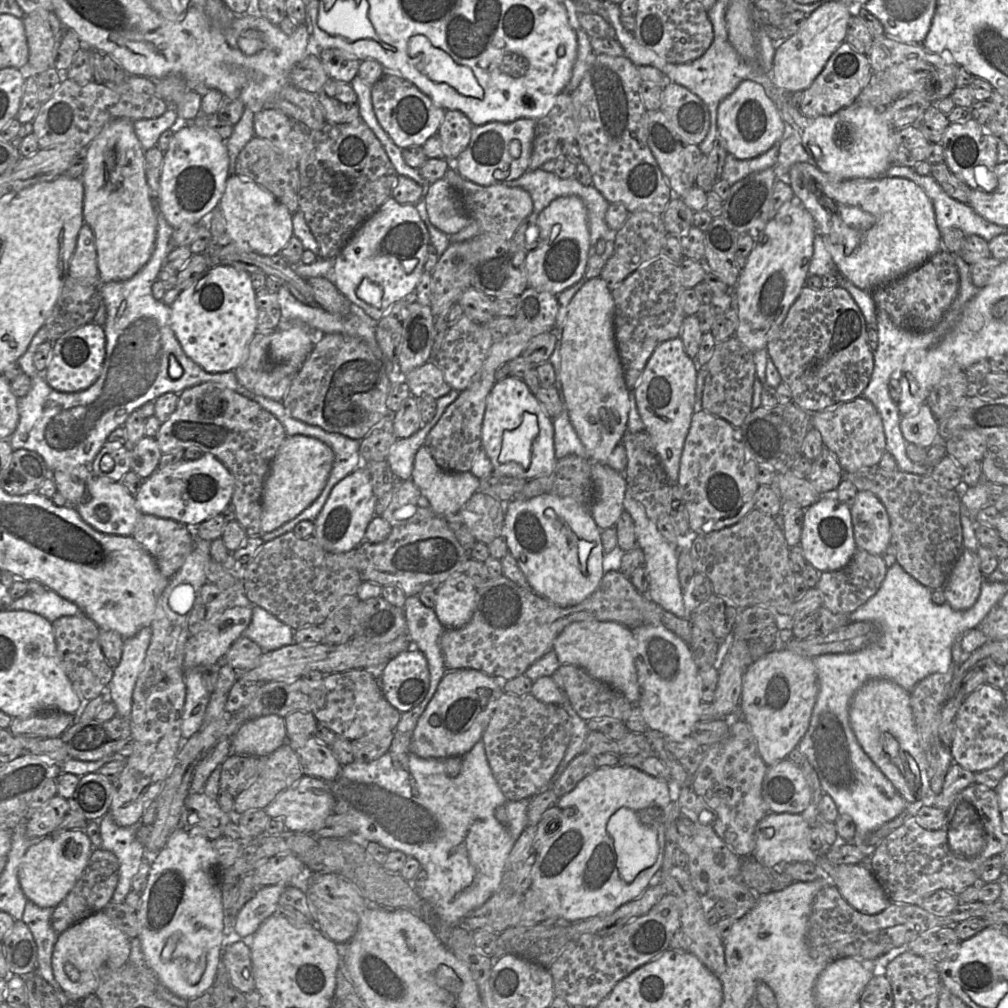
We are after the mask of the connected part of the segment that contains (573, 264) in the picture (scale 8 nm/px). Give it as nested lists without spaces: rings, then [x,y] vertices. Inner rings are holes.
[[[578,196],[558,197],[539,213],[538,227],[537,245],[526,254],[528,285],[538,292],[551,292],[558,295],[585,278],[590,256],[588,210]]]

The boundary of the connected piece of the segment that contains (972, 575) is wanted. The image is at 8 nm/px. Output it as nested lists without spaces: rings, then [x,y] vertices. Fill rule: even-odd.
[[[963,548],[948,575],[943,591],[954,610],[967,610],[978,599],[983,575],[976,552]]]

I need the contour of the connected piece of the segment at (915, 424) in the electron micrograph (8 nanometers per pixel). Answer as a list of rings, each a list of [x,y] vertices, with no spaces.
[[[926,403],[920,405],[914,413],[901,417],[900,430],[906,443],[925,449],[939,440],[938,421]]]

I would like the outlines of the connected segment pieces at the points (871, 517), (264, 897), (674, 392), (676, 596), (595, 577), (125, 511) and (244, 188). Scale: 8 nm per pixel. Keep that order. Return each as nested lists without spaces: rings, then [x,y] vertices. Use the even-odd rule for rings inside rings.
[[[857,491],[850,514],[856,547],[881,556],[890,544],[890,521],[882,502],[871,492]]]
[[[262,886],[255,896],[244,904],[233,919],[239,939],[251,938],[267,918],[278,913],[279,898],[287,886]]]
[[[677,337],[656,347],[633,389],[639,415],[652,438],[653,451],[671,483],[678,482],[680,459],[694,413],[696,378],[694,360],[687,355],[681,338]]]
[[[627,489],[625,493],[625,511],[631,515],[634,521],[636,547],[639,547],[644,554],[643,566],[649,581],[647,596],[663,610],[678,618],[686,618],[683,593],[677,571],[677,546],[663,538],[657,529],[656,522],[647,516],[645,508],[633,497],[631,491]]]
[[[542,494],[527,500],[512,499],[505,505],[502,537],[510,554],[516,559],[531,590],[561,607],[582,602],[600,583],[604,575],[601,531],[590,513],[590,507],[580,505],[569,497]]]
[[[92,477],[87,485],[85,501],[75,507],[80,517],[95,530],[111,535],[131,536],[136,523],[142,514],[136,507],[135,497],[131,495],[121,482],[113,482],[106,478]]]
[[[234,174],[228,178],[219,209],[231,243],[246,251],[264,256],[279,255],[293,236],[293,214],[271,192],[248,177]]]

